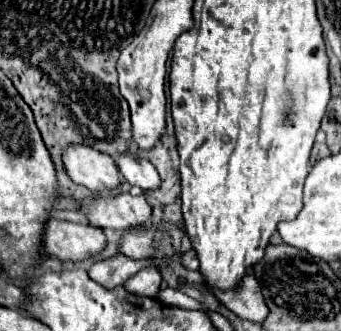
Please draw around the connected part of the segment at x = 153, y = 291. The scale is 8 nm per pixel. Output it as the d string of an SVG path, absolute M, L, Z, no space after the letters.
M154 265L152 267L146 267L142 271L138 271L130 283L126 283L124 287L134 293L134 295L140 295L140 297L156 297L158 291L160 291L160 269L156 269Z

